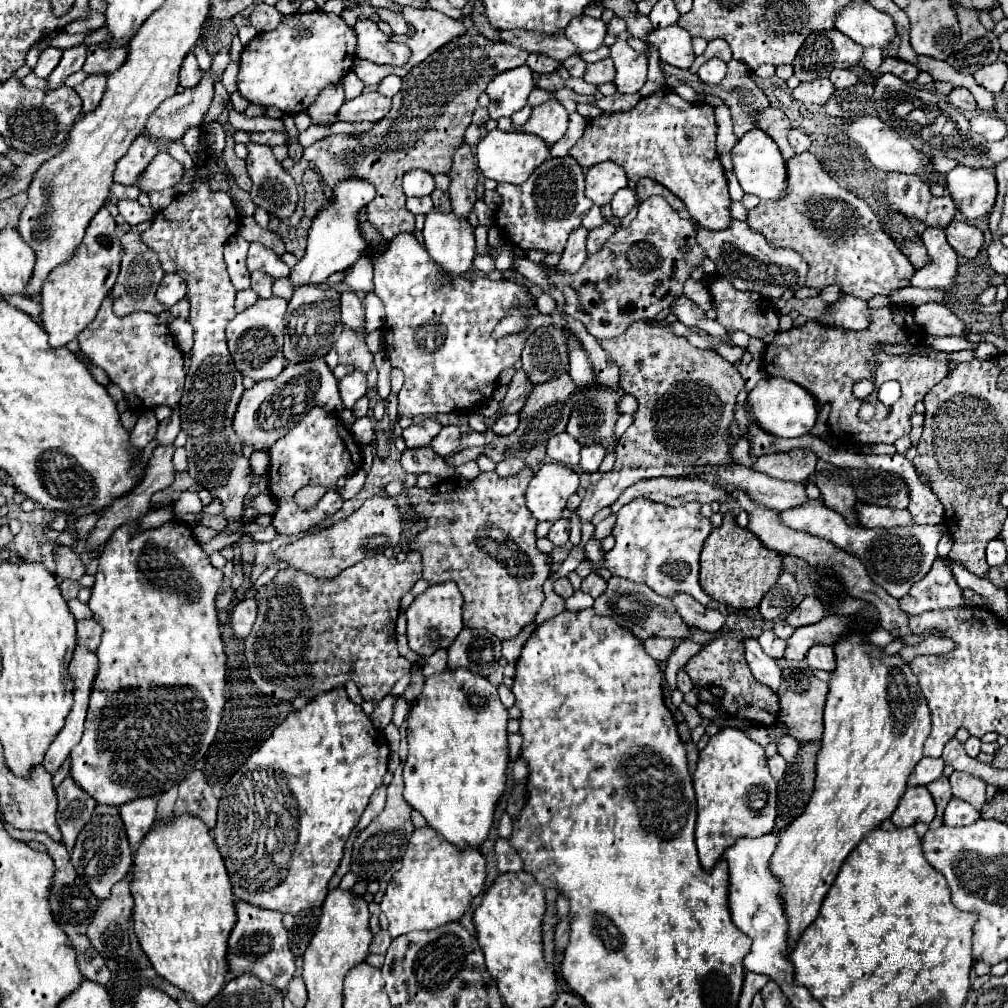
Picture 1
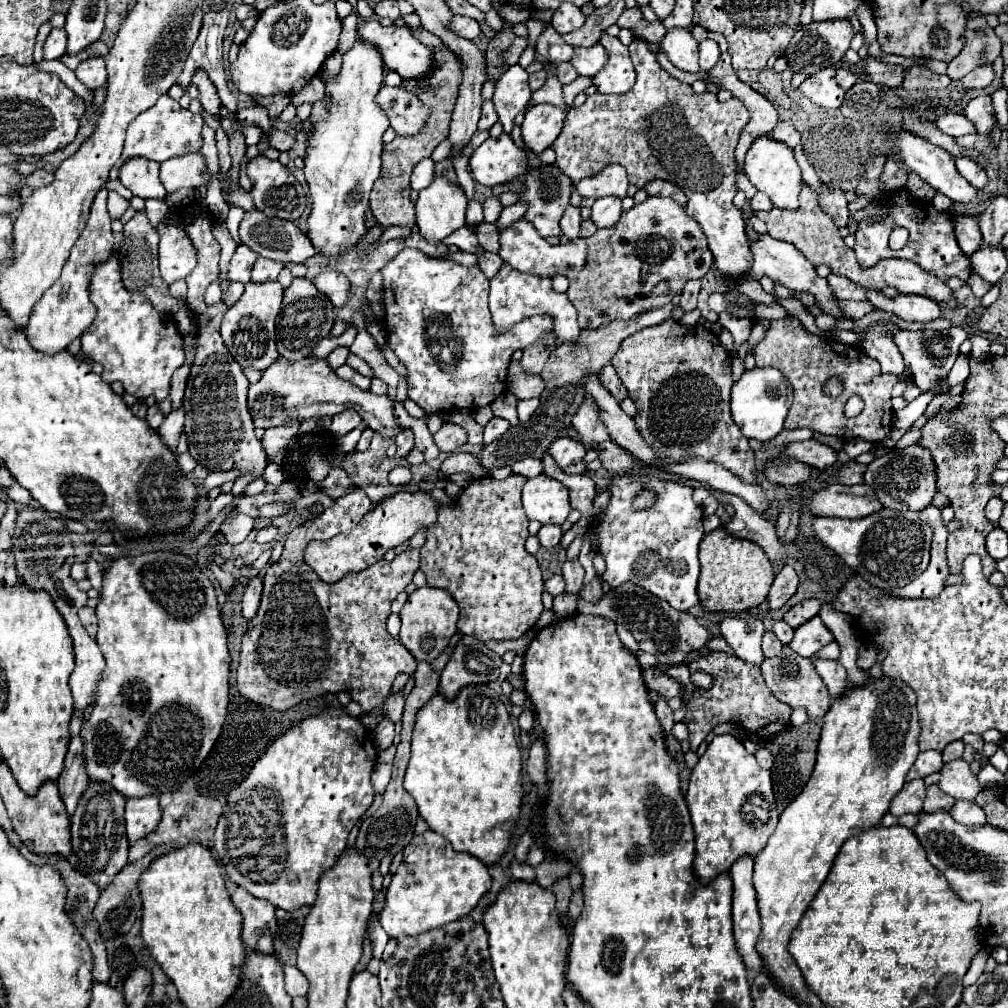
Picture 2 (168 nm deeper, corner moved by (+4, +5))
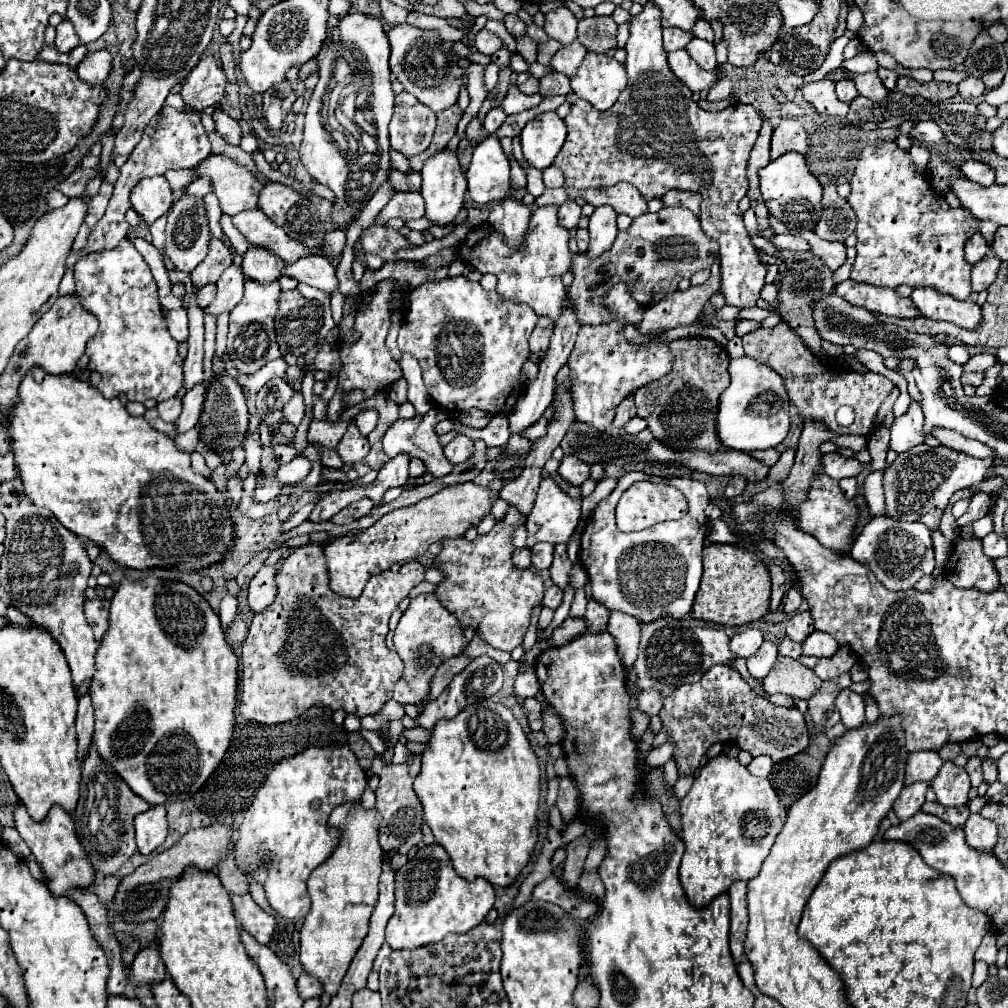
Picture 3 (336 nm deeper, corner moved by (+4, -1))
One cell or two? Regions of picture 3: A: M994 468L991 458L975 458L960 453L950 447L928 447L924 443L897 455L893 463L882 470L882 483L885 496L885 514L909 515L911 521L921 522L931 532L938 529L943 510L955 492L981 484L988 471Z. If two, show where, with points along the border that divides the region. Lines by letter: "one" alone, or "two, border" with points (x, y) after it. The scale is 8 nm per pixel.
A: one

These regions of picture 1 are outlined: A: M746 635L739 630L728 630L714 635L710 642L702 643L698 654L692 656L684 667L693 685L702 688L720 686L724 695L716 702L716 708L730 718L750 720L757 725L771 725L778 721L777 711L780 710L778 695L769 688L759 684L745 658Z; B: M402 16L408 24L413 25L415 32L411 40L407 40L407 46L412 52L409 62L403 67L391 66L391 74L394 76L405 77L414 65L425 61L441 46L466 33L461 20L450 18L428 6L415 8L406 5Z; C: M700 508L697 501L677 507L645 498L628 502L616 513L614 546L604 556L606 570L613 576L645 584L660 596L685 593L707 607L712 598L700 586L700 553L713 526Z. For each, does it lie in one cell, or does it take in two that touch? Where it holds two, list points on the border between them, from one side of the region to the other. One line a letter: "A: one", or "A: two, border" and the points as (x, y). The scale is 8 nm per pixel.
A: one
B: one
C: one

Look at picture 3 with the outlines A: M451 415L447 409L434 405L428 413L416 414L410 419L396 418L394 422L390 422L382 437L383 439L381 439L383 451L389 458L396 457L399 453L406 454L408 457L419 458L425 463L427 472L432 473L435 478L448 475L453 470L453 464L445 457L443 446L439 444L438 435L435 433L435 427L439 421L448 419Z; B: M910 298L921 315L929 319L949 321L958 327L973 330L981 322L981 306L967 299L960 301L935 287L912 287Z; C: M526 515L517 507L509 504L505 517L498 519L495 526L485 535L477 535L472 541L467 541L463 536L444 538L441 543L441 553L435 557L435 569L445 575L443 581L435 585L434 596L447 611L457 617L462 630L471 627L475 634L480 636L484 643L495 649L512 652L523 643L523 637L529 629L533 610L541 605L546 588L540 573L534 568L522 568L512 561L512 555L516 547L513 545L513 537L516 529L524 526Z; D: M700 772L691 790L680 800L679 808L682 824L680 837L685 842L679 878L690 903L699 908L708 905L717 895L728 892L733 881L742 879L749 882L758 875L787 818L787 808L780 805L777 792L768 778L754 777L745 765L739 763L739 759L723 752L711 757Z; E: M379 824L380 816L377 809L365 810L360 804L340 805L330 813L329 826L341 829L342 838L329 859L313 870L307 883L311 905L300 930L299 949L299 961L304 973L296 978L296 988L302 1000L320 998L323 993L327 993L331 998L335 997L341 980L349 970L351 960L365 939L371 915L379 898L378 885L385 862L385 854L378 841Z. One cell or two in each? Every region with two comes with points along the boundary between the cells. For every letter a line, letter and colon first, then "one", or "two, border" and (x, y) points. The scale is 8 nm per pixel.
A: one
B: one
C: one
D: one
E: two, border (304, 973), (312, 976), (320, 984), (324, 992)

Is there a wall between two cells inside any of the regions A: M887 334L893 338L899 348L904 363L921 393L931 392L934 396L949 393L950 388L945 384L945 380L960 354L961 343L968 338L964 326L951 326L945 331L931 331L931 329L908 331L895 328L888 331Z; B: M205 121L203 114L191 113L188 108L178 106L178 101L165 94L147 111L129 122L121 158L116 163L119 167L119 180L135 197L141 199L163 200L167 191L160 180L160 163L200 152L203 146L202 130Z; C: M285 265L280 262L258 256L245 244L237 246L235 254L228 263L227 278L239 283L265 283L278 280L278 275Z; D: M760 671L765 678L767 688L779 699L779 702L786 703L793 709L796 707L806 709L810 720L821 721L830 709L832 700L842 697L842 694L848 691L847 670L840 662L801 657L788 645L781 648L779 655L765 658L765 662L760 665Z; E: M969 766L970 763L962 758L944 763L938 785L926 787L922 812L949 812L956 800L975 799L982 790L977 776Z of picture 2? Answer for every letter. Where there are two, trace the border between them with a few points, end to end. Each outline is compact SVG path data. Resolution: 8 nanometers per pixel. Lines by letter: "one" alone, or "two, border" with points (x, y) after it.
A: one
B: two, border (159, 164), (149, 158), (134, 157), (129, 158), (119, 167)
C: two, border (257, 255), (250, 270), (251, 281)
D: two, border (813, 659), (814, 669), (832, 699)
E: two, border (937, 786), (946, 792), (955, 800)

